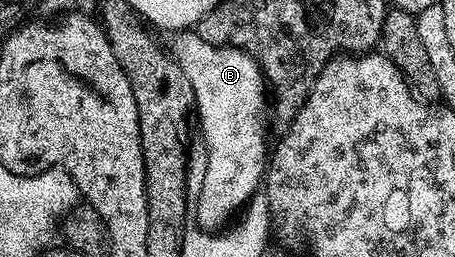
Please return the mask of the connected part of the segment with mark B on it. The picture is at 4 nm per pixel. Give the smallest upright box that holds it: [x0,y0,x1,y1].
[173,29,269,232]

